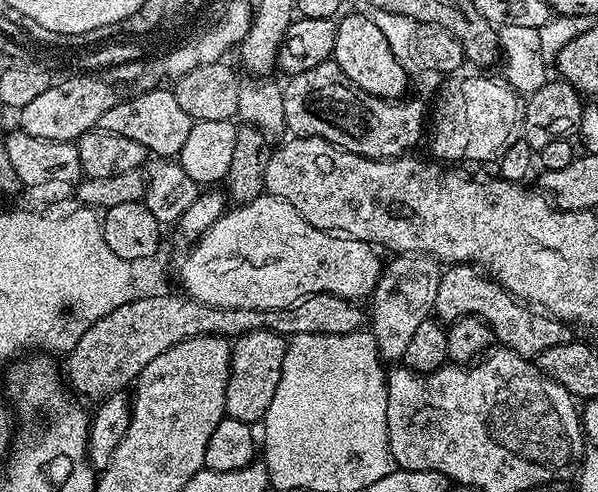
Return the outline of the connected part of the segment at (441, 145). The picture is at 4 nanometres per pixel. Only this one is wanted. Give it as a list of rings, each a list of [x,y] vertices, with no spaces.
[[[451,76],[439,90],[429,126],[432,157],[447,164],[459,160],[496,161],[519,136],[521,104],[513,88],[483,76]]]

